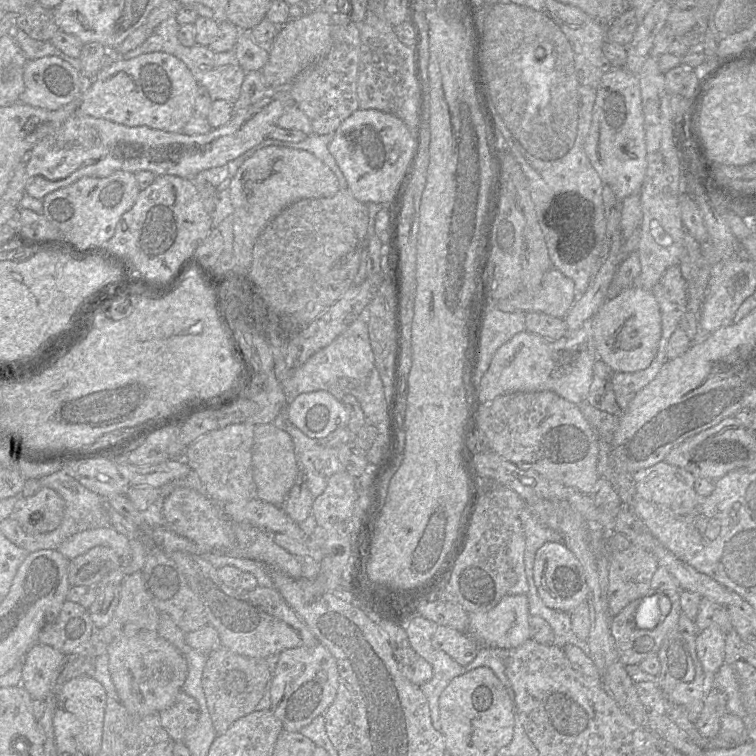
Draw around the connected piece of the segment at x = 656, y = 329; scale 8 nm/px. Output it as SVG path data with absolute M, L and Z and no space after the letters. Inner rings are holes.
M636 286L608 298L592 318L598 358L613 372L635 372L647 368L655 357L662 332L662 314L652 291Z

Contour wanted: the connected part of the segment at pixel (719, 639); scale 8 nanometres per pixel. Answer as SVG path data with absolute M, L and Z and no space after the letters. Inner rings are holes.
M711 626L699 631L696 637L697 657L705 671L707 693L712 680L725 662L725 635L718 627Z

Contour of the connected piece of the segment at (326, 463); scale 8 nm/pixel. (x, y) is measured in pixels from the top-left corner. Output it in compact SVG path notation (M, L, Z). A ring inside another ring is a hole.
M284 416L277 417L270 423L274 423L291 436L299 469L299 481L305 482L314 499L325 490L333 474L346 471L338 459L338 448L322 446L317 439L306 436Z

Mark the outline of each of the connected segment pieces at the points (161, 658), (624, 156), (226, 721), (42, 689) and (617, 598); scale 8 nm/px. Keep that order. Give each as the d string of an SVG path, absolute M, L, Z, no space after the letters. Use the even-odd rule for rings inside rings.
M139 630L132 635L121 634L108 646L109 670L124 707L136 717L145 717L172 706L178 695L182 692L182 686L187 677L188 665L183 654L171 643L162 638L157 630Z
M625 67L612 68L601 78L590 130L585 140L585 152L603 184L609 185L619 200L622 201L627 196L640 192L647 169L644 115L638 75L631 73Z
M222 645L208 655L202 676L202 687L217 736L225 734L238 719L256 711L256 706L264 696L271 679L272 670L267 658L246 657Z
M36 643L29 649L23 658L20 685L33 701L42 701L55 693L64 661L65 655L48 645Z
M639 546L614 551L610 557L606 594L609 615L616 616L628 604L646 596L658 567L655 556Z

